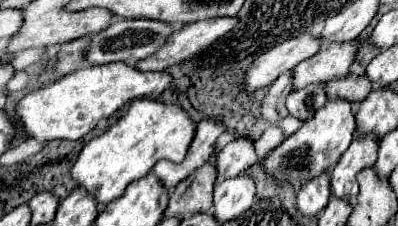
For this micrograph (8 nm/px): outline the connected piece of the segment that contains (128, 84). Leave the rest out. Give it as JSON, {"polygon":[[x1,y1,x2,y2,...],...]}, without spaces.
{"polygon":[[108,63,100,67,86,65,70,75,60,77,56,83,48,87,40,87,38,91,28,93,18,103,16,111,18,111,20,121,24,123,28,137,34,137,38,141,52,141,52,139,72,139,74,141,74,139,84,137,88,131,92,131,100,119,106,119,114,115,116,111,120,111,126,103,134,99,156,99,166,89,170,89,170,85,172,85,172,75,168,75,166,71,136,71,136,67,132,67,130,63]]}

